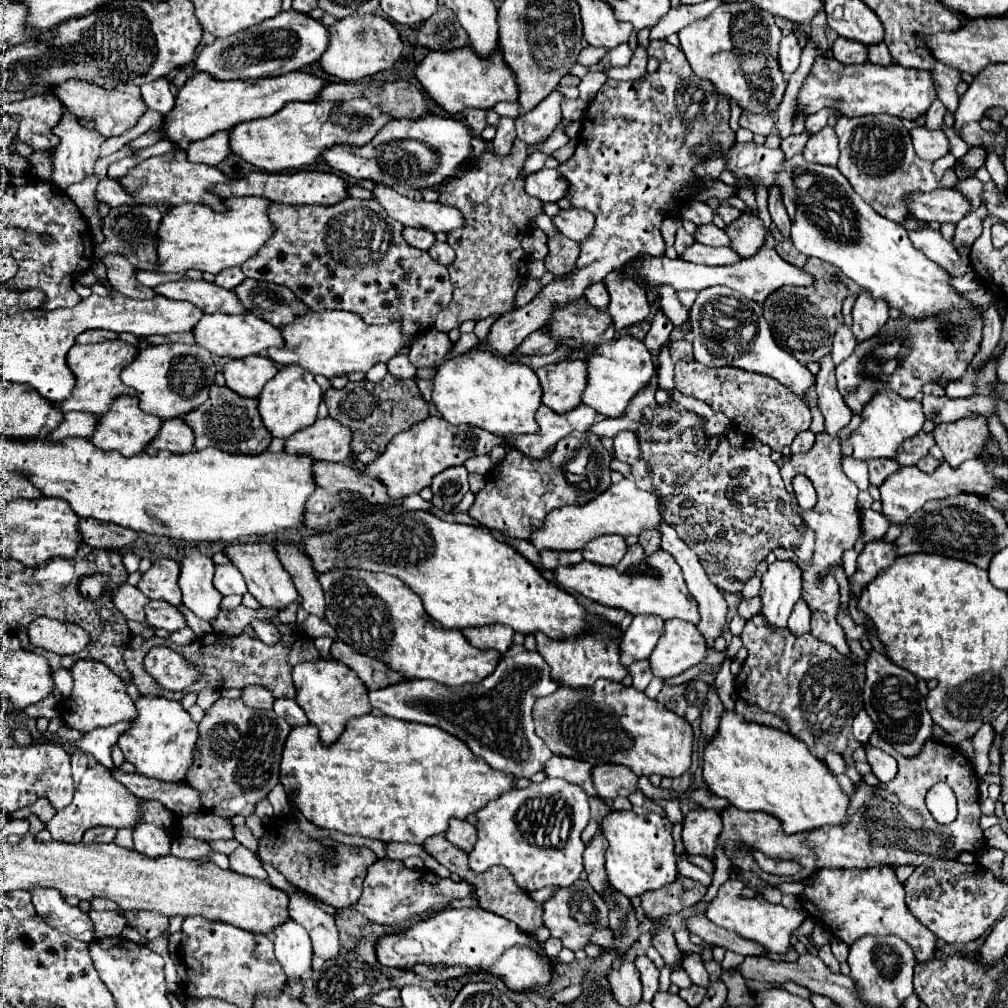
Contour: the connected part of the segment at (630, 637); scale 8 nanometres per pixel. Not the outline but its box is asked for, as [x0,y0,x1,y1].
[620,615,664,667]

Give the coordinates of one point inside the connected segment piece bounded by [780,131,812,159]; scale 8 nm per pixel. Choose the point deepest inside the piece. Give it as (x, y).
(793, 144)

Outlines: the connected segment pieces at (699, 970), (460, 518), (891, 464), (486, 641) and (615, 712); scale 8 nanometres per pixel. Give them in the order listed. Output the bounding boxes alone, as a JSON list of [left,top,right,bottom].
[[684,953,708,987],[430,506,480,526],[866,459,900,485],[462,625,514,657],[532,679,694,777]]

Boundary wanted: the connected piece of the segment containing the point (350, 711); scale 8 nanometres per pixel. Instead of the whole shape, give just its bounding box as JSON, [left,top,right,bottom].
[292,659,372,747]

